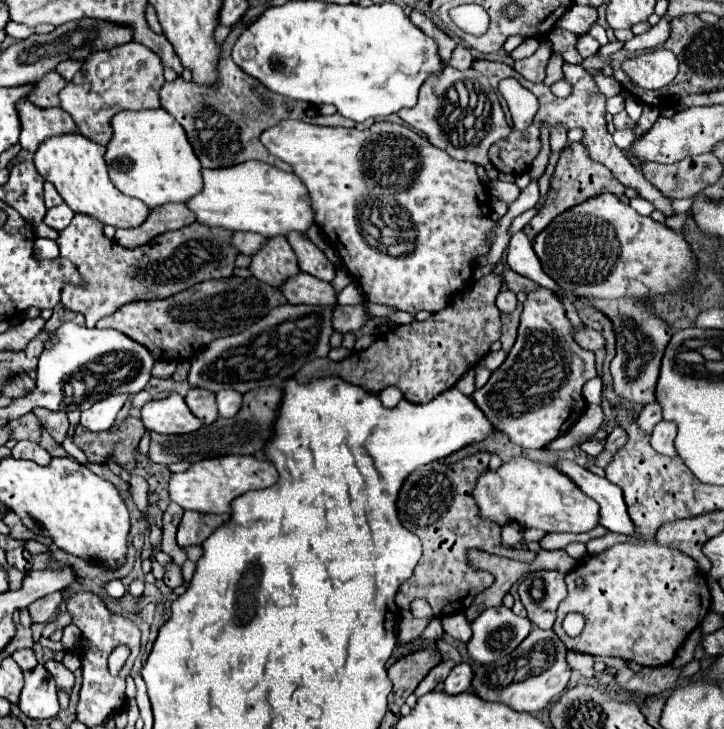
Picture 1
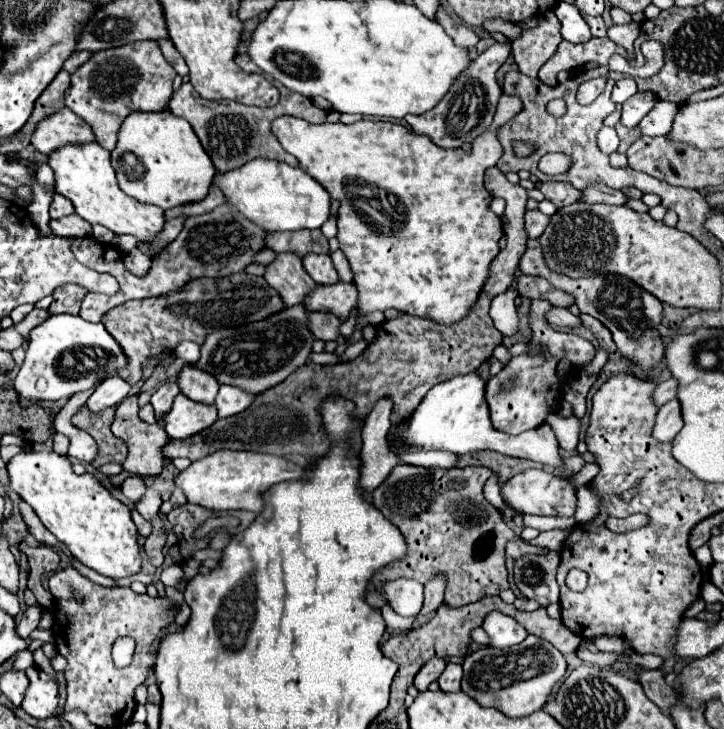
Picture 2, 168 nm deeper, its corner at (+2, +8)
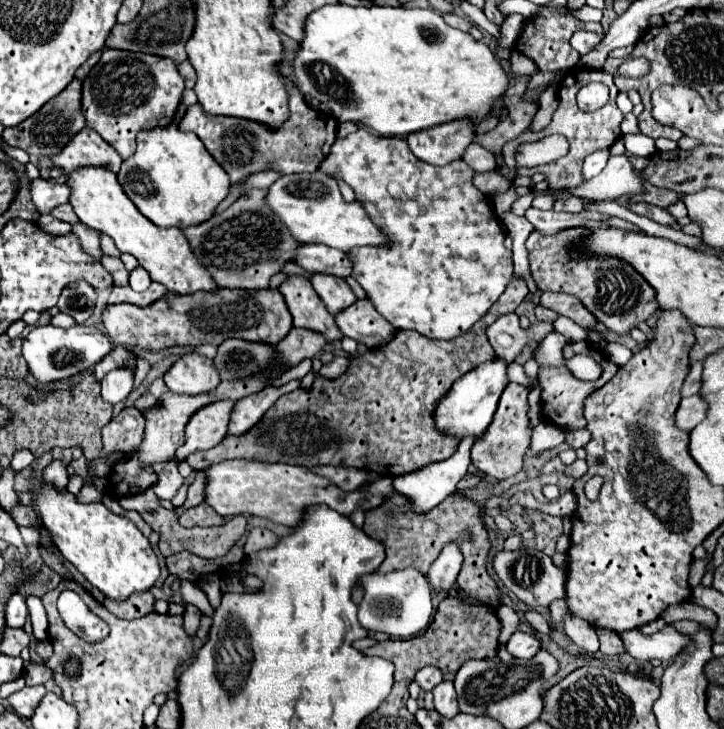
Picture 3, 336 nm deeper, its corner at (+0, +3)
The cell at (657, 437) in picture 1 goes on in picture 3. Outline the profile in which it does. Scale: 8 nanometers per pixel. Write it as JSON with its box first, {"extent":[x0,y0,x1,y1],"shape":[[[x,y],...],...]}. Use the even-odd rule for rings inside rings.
{"extent":[675,395,707,431],"shape":[[[701,395],[683,397],[681,405],[675,413],[677,427],[683,431],[691,431],[695,425],[699,425],[707,415],[707,401]]]}

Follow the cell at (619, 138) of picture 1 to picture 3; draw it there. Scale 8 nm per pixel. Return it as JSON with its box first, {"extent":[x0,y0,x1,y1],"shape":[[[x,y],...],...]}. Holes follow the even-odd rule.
{"extent":[583,149,609,179],"shape":[[[609,149],[605,151],[597,151],[597,153],[591,153],[585,163],[583,163],[583,179],[591,179],[595,175],[599,175],[603,171],[603,167],[607,165],[607,159],[609,159]]]}

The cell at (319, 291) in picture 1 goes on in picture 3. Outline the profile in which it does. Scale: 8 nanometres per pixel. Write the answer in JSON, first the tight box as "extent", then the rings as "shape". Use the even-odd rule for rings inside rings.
{"extent":[335,299,397,349],"shape":[[[369,299],[355,301],[349,309],[341,311],[335,317],[335,321],[347,337],[355,339],[357,343],[367,345],[369,349],[387,345],[391,337],[395,337],[397,333],[397,329],[389,325],[389,321],[381,317],[377,309],[373,309]]]}

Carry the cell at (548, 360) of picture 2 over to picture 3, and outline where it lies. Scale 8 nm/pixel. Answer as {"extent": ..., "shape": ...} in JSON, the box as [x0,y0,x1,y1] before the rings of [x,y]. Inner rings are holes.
{"extent":[471,383,531,479],"shape":[[[509,383],[499,399],[499,405],[497,405],[497,411],[493,415],[489,429],[485,431],[485,435],[481,435],[475,441],[471,449],[471,463],[477,469],[481,469],[485,475],[491,475],[495,479],[509,479],[521,471],[523,455],[527,453],[529,441],[531,441],[531,427],[529,427],[527,411],[529,411],[527,389],[517,383]]]}

